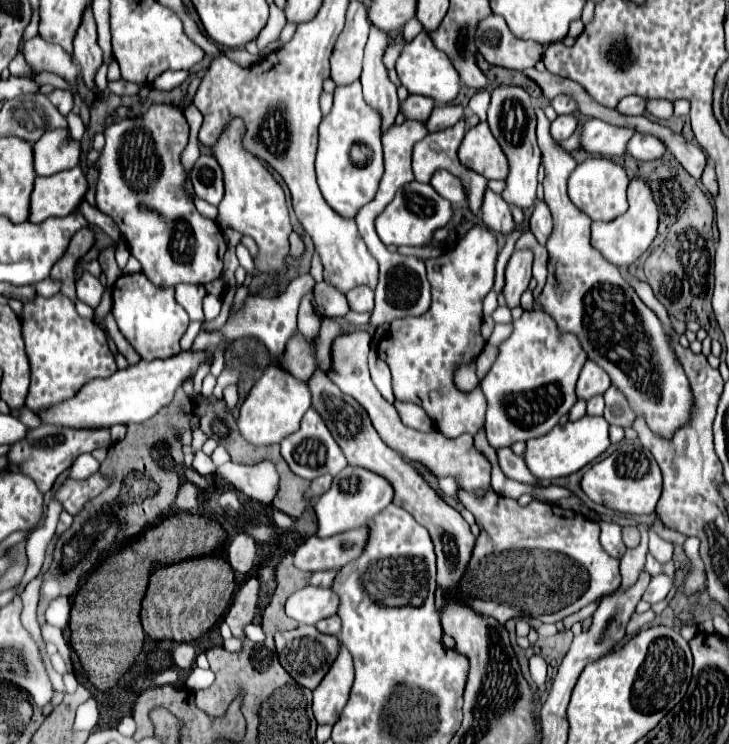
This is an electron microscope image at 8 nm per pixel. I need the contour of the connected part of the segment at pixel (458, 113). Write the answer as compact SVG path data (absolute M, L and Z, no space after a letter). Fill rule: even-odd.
M448 103L448 105L436 105L432 109L432 115L426 121L426 129L428 129L428 133L442 131L446 127L452 127L458 119L462 119L462 107L452 105L452 103Z

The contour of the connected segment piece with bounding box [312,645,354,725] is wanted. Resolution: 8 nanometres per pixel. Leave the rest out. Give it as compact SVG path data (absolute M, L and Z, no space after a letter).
M340 645L336 663L328 669L328 675L320 681L320 687L314 689L314 717L318 725L334 725L348 701L350 687L354 683L354 665L352 655L344 645Z

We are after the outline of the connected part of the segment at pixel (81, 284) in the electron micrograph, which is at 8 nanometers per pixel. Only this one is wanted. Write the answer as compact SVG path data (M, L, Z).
M84 273L84 275L80 275L80 279L76 279L76 295L78 295L78 299L88 303L92 309L98 307L102 293L104 293L104 287L94 275Z

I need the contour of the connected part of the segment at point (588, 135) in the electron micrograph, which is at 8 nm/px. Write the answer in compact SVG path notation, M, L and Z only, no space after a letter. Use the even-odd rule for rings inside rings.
M588 119L582 123L580 133L580 149L588 155L604 155L604 157L620 157L626 151L628 139L634 135L632 129L622 129L608 125L600 119Z

